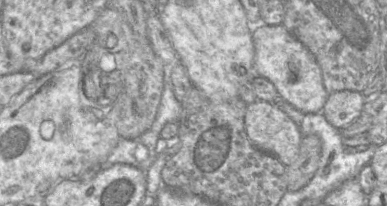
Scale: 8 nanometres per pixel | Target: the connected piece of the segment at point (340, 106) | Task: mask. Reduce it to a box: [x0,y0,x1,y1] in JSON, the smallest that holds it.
[322,90,365,129]

